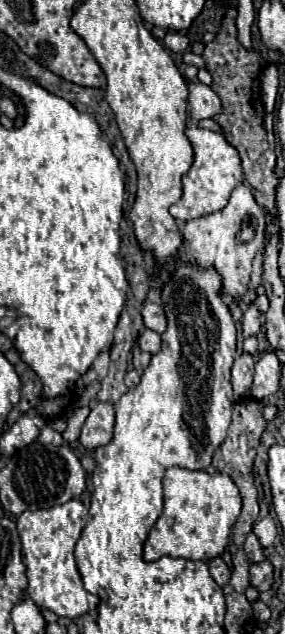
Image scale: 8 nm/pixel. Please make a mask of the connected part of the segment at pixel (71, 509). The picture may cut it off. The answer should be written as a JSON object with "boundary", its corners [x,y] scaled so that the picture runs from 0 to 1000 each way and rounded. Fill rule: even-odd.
{"boundary":[[[267,784],[168,804],[91,804],[56,820],[77,852],[77,886],[91,890],[98,909],[91,934],[140,959],[182,962],[189,968],[232,975],[274,975],[330,962],[351,950],[344,940],[295,931],[260,886],[260,861],[309,823],[309,806],[281,784]]]}

